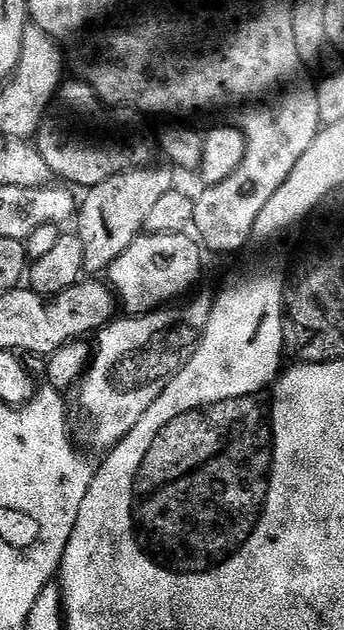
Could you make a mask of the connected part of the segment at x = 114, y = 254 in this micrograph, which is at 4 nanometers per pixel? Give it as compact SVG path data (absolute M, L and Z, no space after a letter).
M129 166L116 170L81 197L76 208L76 235L82 247L82 267L87 273L102 274L144 229L144 218L160 194L171 191L169 167Z

